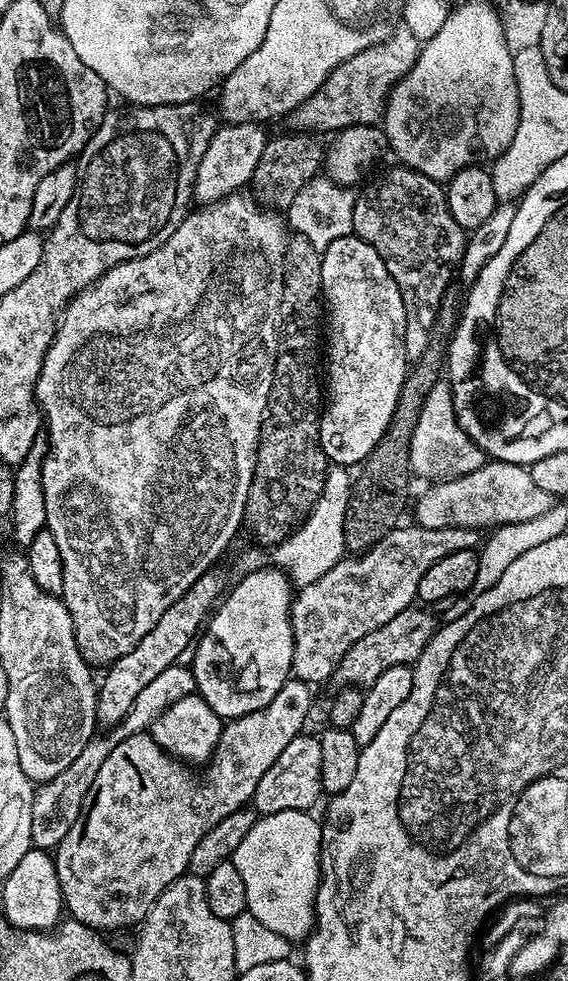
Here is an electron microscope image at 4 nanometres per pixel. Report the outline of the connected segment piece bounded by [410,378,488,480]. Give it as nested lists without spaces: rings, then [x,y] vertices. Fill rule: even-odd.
[[[447,379],[433,384],[427,396],[423,397],[418,411],[418,422],[411,438],[410,468],[415,476],[434,480],[450,475],[458,477],[468,475],[487,463],[485,452],[460,427],[456,411],[453,408],[452,386]]]

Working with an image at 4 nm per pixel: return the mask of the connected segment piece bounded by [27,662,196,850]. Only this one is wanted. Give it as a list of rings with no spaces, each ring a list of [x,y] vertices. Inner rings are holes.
[[[177,662],[171,664],[166,670],[162,670],[162,674],[158,674],[158,678],[154,678],[150,682],[150,686],[145,686],[138,693],[134,706],[130,706],[130,710],[121,724],[109,727],[105,731],[108,732],[105,736],[93,735],[92,741],[82,750],[82,754],[78,754],[78,758],[74,758],[74,762],[70,762],[70,766],[66,766],[66,770],[62,770],[62,774],[58,774],[58,778],[45,780],[35,789],[34,795],[31,797],[30,811],[27,813],[30,818],[30,838],[33,849],[54,850],[60,845],[62,838],[66,838],[66,834],[70,834],[70,826],[74,826],[80,813],[80,803],[86,798],[98,770],[102,770],[102,762],[106,762],[110,750],[114,750],[114,746],[118,746],[118,742],[151,729],[154,718],[158,718],[158,714],[162,714],[162,710],[166,710],[174,702],[178,702],[178,698],[190,696],[196,692],[191,667],[184,665],[183,668],[182,665],[183,663]]]

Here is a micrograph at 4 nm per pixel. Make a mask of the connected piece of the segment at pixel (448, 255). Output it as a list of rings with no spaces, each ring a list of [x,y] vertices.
[[[401,164],[395,167],[359,189],[352,231],[361,243],[374,247],[392,282],[399,288],[406,313],[403,345],[408,360],[416,362],[430,346],[441,301],[453,283],[468,236],[450,214],[447,191],[439,181]]]

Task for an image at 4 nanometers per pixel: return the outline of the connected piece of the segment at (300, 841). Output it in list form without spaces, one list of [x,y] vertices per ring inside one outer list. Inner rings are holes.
[[[282,810],[269,816],[261,815],[255,826],[238,842],[238,850],[230,857],[232,864],[242,876],[246,886],[246,911],[254,914],[262,926],[282,934],[289,942],[307,941],[314,932],[316,918],[316,890],[322,883],[320,866],[320,826],[321,821],[312,817],[308,810]]]

